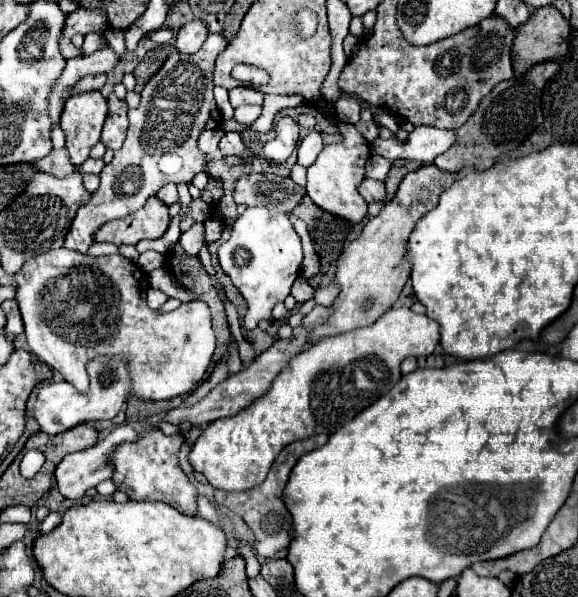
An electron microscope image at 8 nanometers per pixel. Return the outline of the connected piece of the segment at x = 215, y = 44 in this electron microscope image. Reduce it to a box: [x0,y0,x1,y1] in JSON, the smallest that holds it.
[65,34,227,252]

